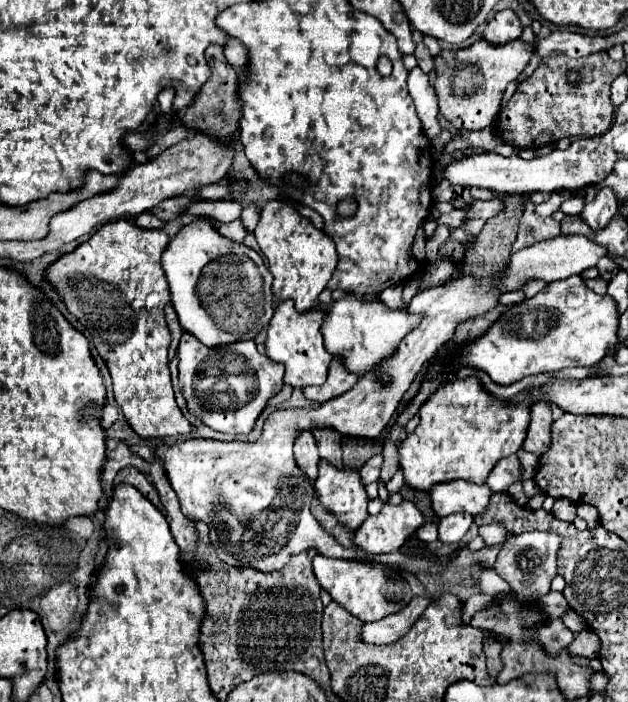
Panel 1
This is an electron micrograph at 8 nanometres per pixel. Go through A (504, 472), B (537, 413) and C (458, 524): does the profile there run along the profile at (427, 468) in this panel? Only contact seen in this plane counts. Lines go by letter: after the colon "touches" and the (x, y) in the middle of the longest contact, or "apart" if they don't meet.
A: touches (496, 463)
B: touches (528, 425)
C: apart

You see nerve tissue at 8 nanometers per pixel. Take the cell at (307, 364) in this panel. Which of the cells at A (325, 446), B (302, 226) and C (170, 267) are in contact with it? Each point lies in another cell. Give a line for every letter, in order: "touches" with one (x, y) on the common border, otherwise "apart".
A: apart
B: touches (294, 305)
C: touches (272, 315)

